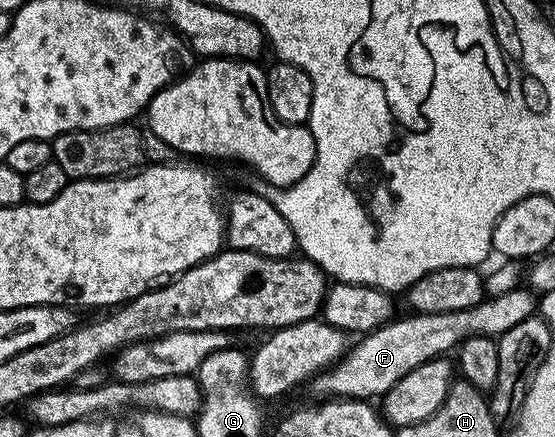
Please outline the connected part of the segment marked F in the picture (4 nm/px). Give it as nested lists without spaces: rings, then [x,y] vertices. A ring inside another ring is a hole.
[[[519,285],[508,293],[485,298],[483,303],[461,311],[430,313],[429,315],[409,314],[409,319],[393,318],[392,322],[368,332],[356,344],[345,350],[344,356],[332,364],[327,371],[321,371],[311,380],[320,397],[339,397],[342,399],[375,400],[383,397],[406,373],[418,369],[427,359],[439,359],[449,354],[448,350],[459,348],[471,335],[490,335],[499,337],[506,329],[514,329],[526,321],[537,310],[538,299],[527,286]]]

